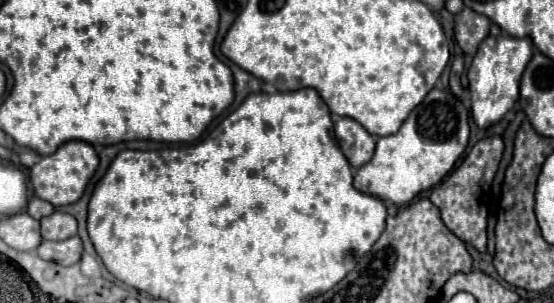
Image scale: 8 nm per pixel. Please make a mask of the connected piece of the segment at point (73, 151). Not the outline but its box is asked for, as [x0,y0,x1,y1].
[29,141,99,207]

